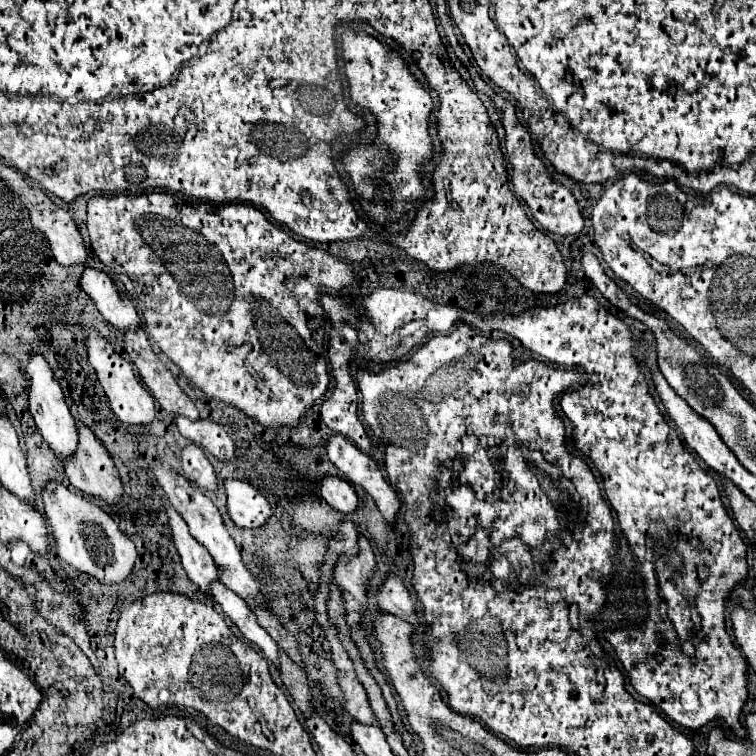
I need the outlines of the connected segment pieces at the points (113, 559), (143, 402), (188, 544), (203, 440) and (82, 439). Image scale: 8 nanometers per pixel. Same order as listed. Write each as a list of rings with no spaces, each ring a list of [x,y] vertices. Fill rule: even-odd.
[[[59,482],[47,484],[43,492],[43,504],[45,518],[51,526],[51,532],[55,534],[59,558],[63,558],[79,572],[97,578],[103,584],[117,584],[127,580],[139,554],[135,544],[117,528],[117,524],[107,512],[103,512],[97,504],[87,502]]]
[[[83,328],[83,334],[85,334],[85,346],[87,346],[87,354],[89,354],[89,362],[91,366],[95,368],[97,372],[97,378],[109,398],[109,404],[111,404],[111,410],[117,414],[117,418],[123,422],[123,424],[129,424],[129,426],[143,426],[143,424],[151,424],[153,418],[155,418],[155,400],[153,396],[143,388],[143,384],[139,382],[139,378],[135,376],[133,372],[133,366],[119,354],[115,354],[113,346],[103,340],[99,336],[97,330],[89,330],[89,328]]]
[[[165,500],[165,508],[167,508],[169,524],[173,530],[173,540],[175,540],[175,546],[177,546],[177,552],[181,556],[181,562],[183,562],[187,576],[191,578],[191,582],[195,582],[199,586],[199,590],[203,594],[207,594],[211,598],[209,586],[211,586],[211,582],[217,580],[217,568],[215,568],[211,554],[207,552],[205,546],[201,546],[189,534],[185,520],[177,514],[177,510],[171,506],[169,500]]]
[[[177,416],[175,418],[179,432],[193,440],[199,448],[207,450],[209,454],[213,454],[217,460],[227,462],[235,456],[235,442],[231,440],[231,436],[225,432],[223,426],[211,422],[211,420],[189,420],[185,416]]]
[[[79,426],[79,450],[77,450],[77,454],[73,454],[73,458],[69,458],[65,462],[65,472],[67,472],[69,482],[77,490],[81,490],[81,492],[85,492],[89,496],[95,496],[95,498],[107,502],[109,506],[117,506],[121,502],[121,498],[123,498],[123,482],[121,482],[121,476],[119,476],[111,456],[95,440],[93,432],[89,428],[85,428],[85,426]]]

